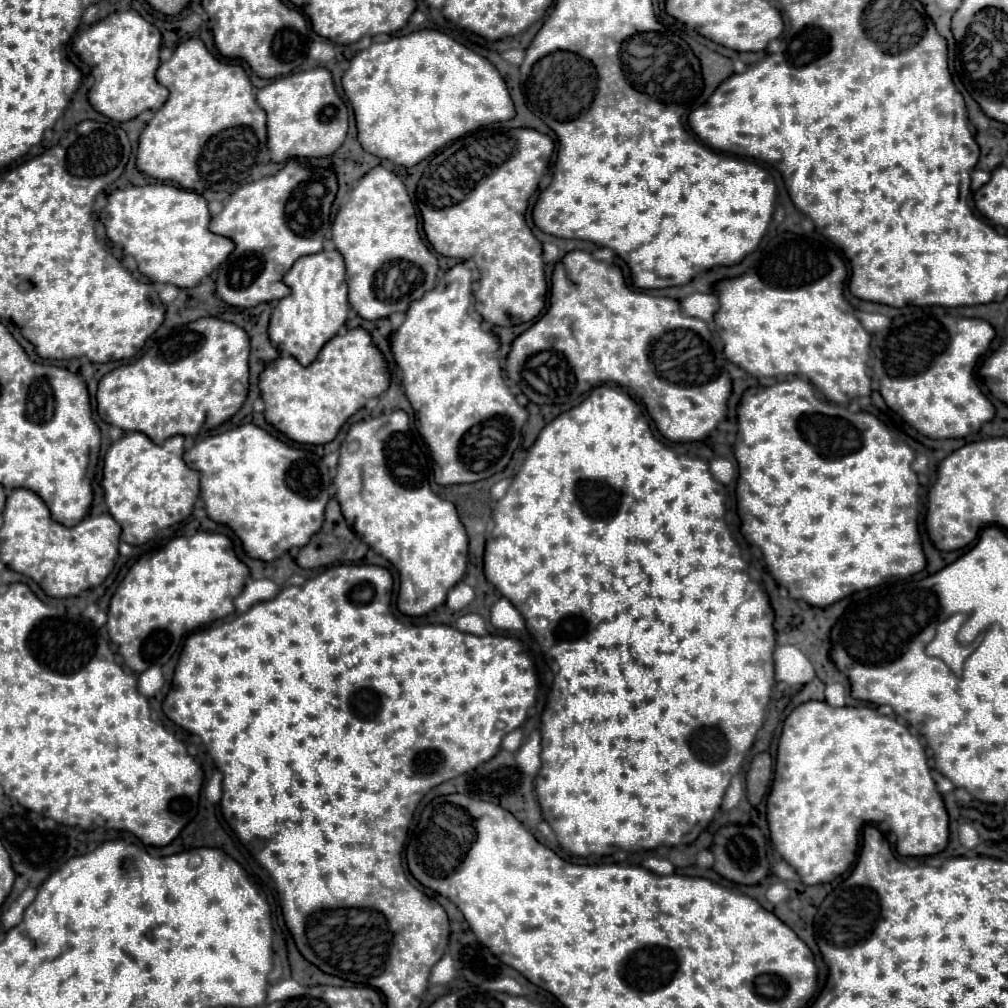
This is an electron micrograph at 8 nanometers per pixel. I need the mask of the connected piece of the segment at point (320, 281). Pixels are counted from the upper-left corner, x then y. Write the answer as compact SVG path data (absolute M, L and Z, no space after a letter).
M337 250L303 256L285 274L283 282L291 288L291 294L279 300L277 308L273 310L269 338L281 354L291 354L299 360L299 364L309 366L325 342L329 342L347 320L349 300L343 256Z

